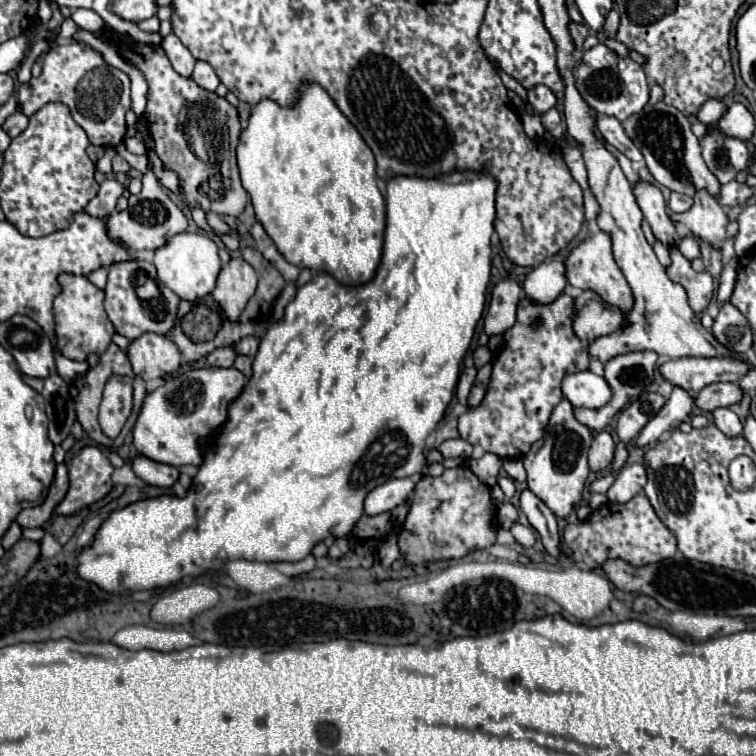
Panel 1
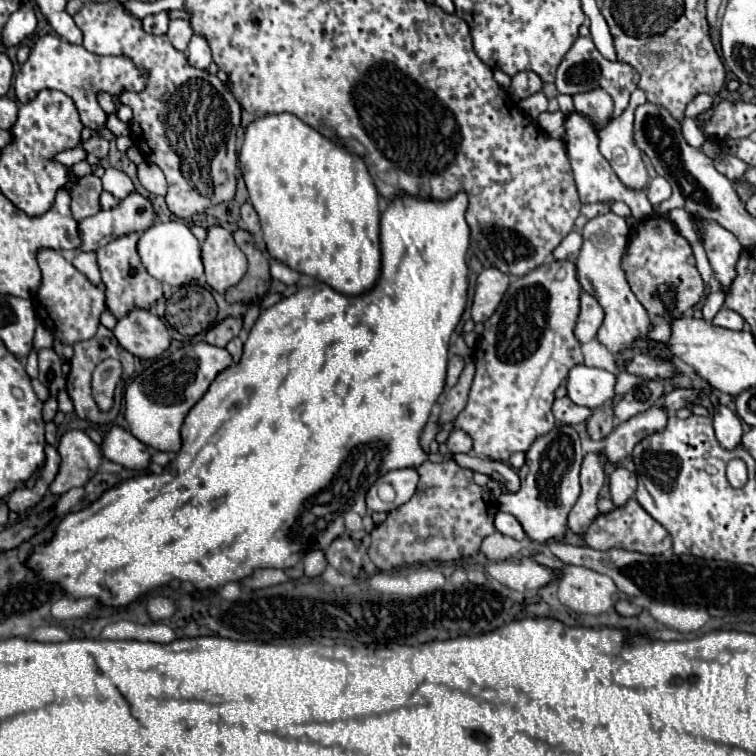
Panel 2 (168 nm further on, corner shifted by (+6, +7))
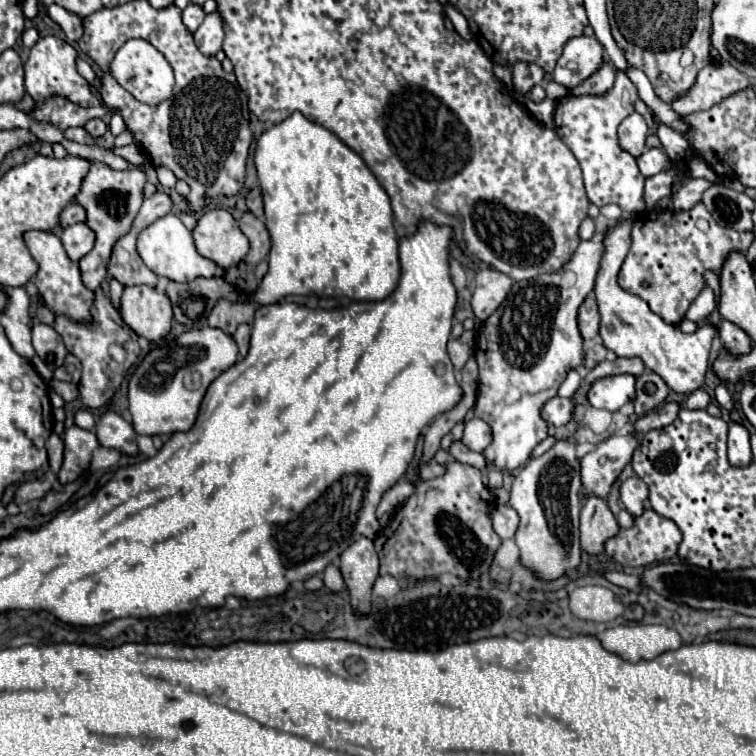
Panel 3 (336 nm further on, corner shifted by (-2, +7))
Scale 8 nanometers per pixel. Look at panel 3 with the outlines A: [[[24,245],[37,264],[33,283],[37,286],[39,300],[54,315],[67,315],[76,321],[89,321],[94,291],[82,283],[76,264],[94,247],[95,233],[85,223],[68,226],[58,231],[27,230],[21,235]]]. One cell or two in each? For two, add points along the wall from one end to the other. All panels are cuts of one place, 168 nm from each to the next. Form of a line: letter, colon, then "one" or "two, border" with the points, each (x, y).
A: two, border (59, 232), (58, 235), (63, 250), (75, 264)

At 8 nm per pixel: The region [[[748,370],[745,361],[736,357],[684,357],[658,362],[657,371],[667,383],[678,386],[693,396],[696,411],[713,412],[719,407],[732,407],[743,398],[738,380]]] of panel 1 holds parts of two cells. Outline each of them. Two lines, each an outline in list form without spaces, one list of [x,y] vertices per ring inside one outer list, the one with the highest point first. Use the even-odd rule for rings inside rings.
[[[684,357],[658,362],[657,371],[667,383],[693,395],[710,384],[737,384],[748,370],[745,361],[736,357]]]
[[[718,382],[710,384],[692,395],[696,411],[713,412],[719,407],[732,407],[743,398],[743,392],[735,383]]]

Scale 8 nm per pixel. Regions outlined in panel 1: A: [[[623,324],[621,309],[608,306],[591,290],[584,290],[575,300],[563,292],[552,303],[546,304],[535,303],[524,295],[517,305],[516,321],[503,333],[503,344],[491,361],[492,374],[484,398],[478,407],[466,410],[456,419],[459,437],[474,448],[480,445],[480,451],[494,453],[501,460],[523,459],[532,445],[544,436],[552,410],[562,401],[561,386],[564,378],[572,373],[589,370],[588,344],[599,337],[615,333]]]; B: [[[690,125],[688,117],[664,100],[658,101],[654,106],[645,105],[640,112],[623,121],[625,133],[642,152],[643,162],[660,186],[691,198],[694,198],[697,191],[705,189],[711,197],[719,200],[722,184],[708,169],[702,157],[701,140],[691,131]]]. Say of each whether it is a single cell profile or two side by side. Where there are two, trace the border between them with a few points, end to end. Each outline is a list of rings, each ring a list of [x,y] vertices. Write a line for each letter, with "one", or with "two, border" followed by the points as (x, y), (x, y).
A: two, border (575, 300), (573, 302), (574, 317), (572, 330), (587, 345)
B: one

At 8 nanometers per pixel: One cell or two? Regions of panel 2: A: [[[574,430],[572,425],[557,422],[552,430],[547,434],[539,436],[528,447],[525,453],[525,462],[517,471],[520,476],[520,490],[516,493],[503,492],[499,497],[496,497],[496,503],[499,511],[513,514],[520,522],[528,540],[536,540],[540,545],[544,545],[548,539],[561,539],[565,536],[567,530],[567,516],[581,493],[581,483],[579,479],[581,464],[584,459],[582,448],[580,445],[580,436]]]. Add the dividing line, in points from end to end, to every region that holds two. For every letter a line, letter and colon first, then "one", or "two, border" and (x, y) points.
A: one

